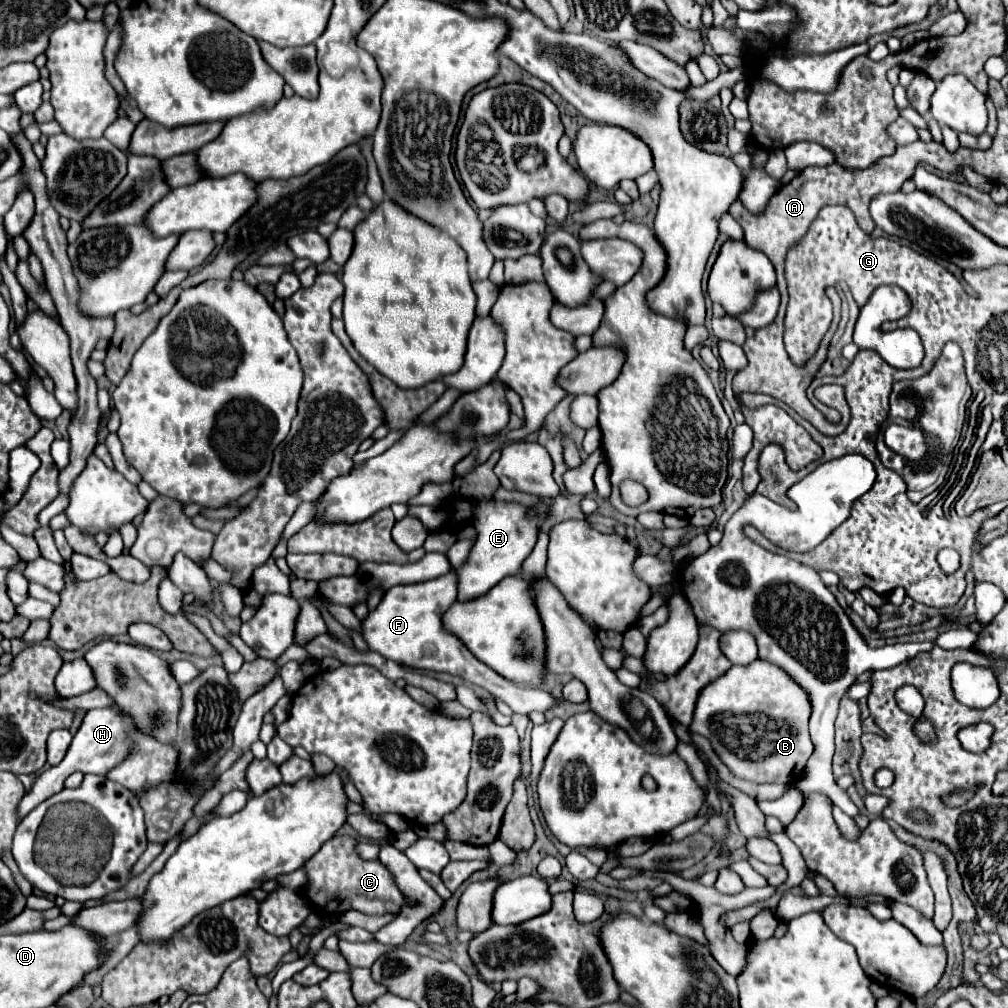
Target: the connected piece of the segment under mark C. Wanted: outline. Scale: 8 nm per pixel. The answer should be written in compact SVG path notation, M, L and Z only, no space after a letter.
M335 836L321 846L321 850L305 862L307 870L307 886L303 886L303 896L309 898L313 910L321 916L339 916L347 910L359 910L363 914L401 914L405 906L415 904L405 898L405 894L397 888L393 874L375 860L363 860L357 852L357 840L353 836Z

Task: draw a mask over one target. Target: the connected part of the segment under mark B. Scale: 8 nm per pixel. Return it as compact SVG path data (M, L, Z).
M755 660L749 666L733 666L701 690L689 730L709 738L717 756L739 778L757 784L795 784L799 774L803 774L803 766L807 766L807 758L813 754L807 728L809 716L811 702L807 692L779 666Z

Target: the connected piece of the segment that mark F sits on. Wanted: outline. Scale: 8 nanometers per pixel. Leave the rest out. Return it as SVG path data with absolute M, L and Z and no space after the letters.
M453 570L427 582L395 586L387 590L381 604L373 612L369 612L367 620L363 622L363 638L367 640L371 650L383 654L393 662L417 670L447 672L451 676L461 676L465 682L485 688L493 700L503 700L517 714L529 714L533 710L539 712L549 710L557 702L551 694L547 694L541 688L523 688L505 680L495 670L477 660L455 634L443 628L441 618L447 612L447 608L457 600L455 594L457 594L457 578Z

